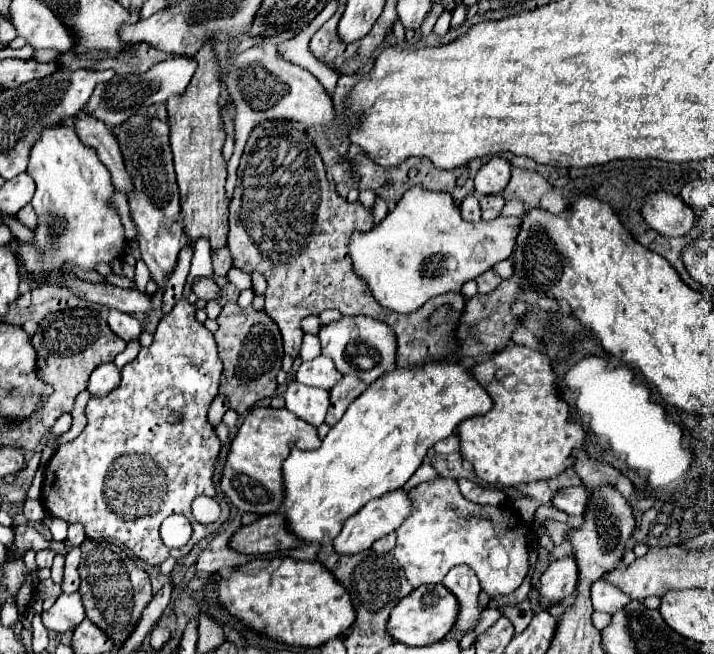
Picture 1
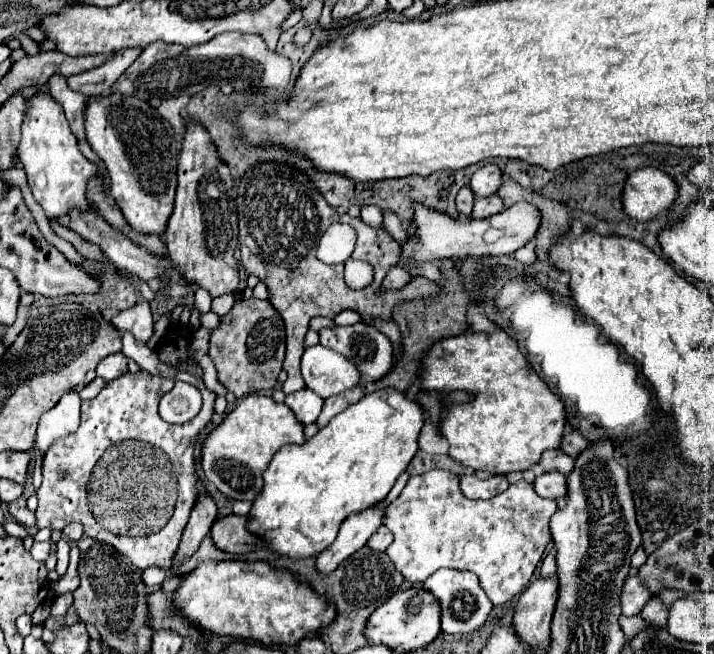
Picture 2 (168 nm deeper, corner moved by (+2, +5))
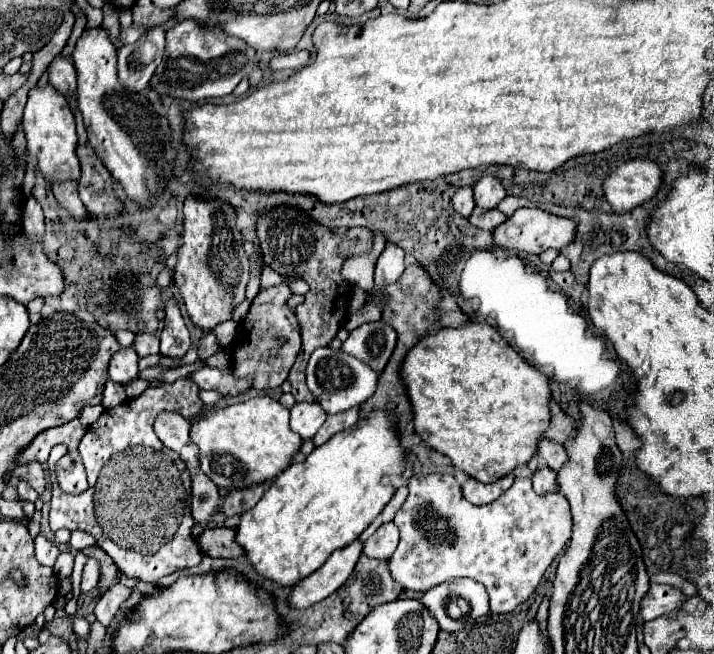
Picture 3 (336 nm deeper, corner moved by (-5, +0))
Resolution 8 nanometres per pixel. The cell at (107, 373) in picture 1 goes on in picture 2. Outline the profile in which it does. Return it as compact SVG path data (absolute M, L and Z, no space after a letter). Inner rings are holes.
M113 353L97 365L97 377L105 381L113 381L123 373L127 373L127 357L123 353Z

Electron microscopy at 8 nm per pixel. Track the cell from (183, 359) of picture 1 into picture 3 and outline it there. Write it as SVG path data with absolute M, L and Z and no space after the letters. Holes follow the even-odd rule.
M183 378L173 383L161 383L158 388L148 388L138 398L132 398L112 410L104 410L102 416L88 428L78 446L80 458L88 474L88 490L80 494L68 494L60 490L54 466L68 450L66 446L54 446L48 458L48 470L52 478L50 530L56 532L60 528L68 528L68 530L90 532L98 540L98 546L114 560L114 564L122 574L142 582L156 582L162 576L174 574L190 566L198 566L202 554L192 536L194 520L190 512L190 500L192 500L190 474L184 462L156 438L152 424L156 420L156 414L164 410L180 412L188 420L200 416L204 412L204 402L198 396L199 391L200 388L194 382Z

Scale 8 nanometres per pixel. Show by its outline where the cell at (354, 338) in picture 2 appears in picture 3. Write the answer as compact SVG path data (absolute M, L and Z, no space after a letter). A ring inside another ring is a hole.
M384 320L364 324L350 332L348 340L342 344L342 350L350 356L366 362L376 372L382 372L392 350L396 346L396 330Z

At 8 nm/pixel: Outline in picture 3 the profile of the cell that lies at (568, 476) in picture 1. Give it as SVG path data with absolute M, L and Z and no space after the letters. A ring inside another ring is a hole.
M544 438L544 440L540 442L540 446L538 446L538 456L542 456L542 458L546 460L546 466L552 468L554 472L558 472L560 466L568 460L564 446L562 446L562 444L556 444L556 442L548 440L548 438Z

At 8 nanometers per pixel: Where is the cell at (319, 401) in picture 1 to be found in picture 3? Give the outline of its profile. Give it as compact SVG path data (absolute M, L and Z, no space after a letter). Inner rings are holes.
M318 402L294 404L290 410L290 428L296 434L300 434L302 440L314 438L314 434L324 424L324 420L326 420L326 412L322 410L322 406Z

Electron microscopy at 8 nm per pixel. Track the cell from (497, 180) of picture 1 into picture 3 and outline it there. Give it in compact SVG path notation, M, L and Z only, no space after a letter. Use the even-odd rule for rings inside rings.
M482 176L474 184L474 202L482 210L492 210L498 206L498 202L506 196L506 190L502 182L494 176Z

